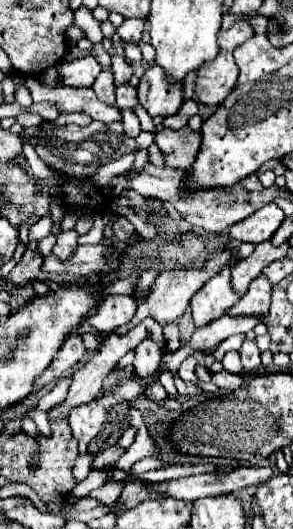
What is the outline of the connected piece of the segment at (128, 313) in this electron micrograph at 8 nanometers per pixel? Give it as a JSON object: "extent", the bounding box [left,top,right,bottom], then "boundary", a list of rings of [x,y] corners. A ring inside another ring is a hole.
{"extent":[88,295,136,331],"boundary":[[[110,295],[88,317],[90,325],[98,331],[112,331],[132,319],[136,313],[136,301],[130,295]]]}

